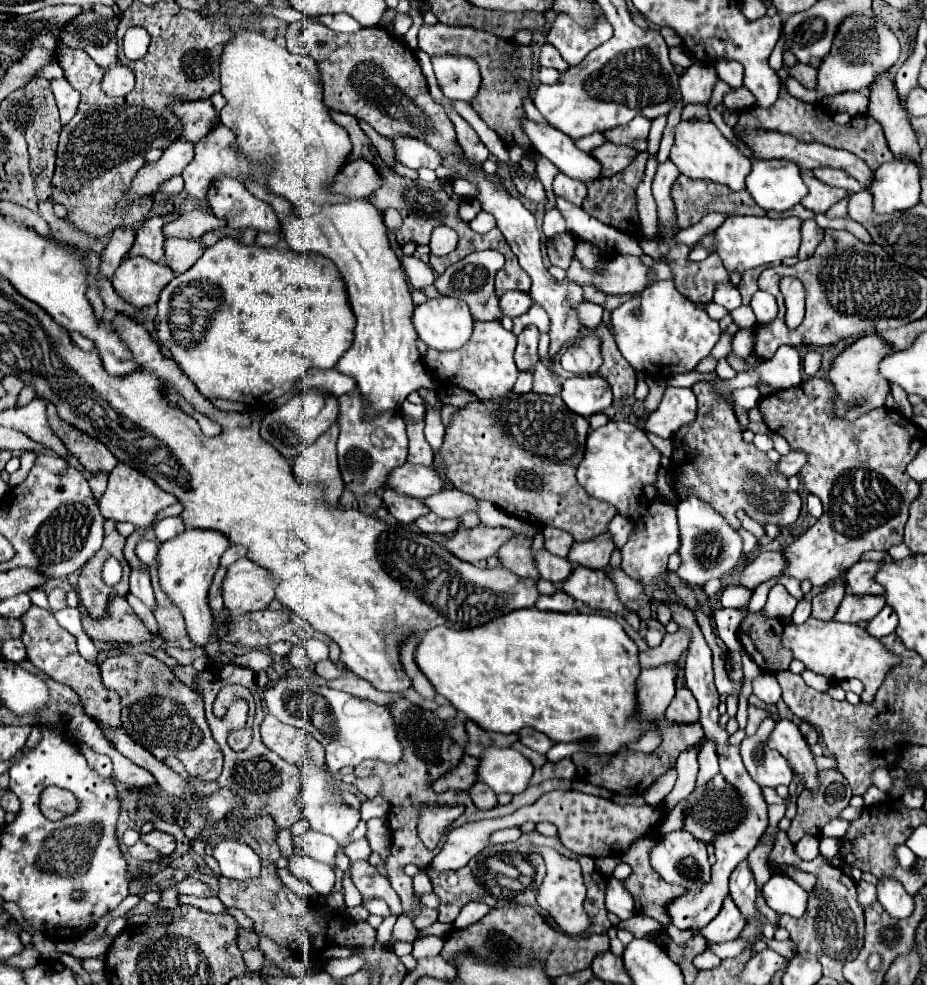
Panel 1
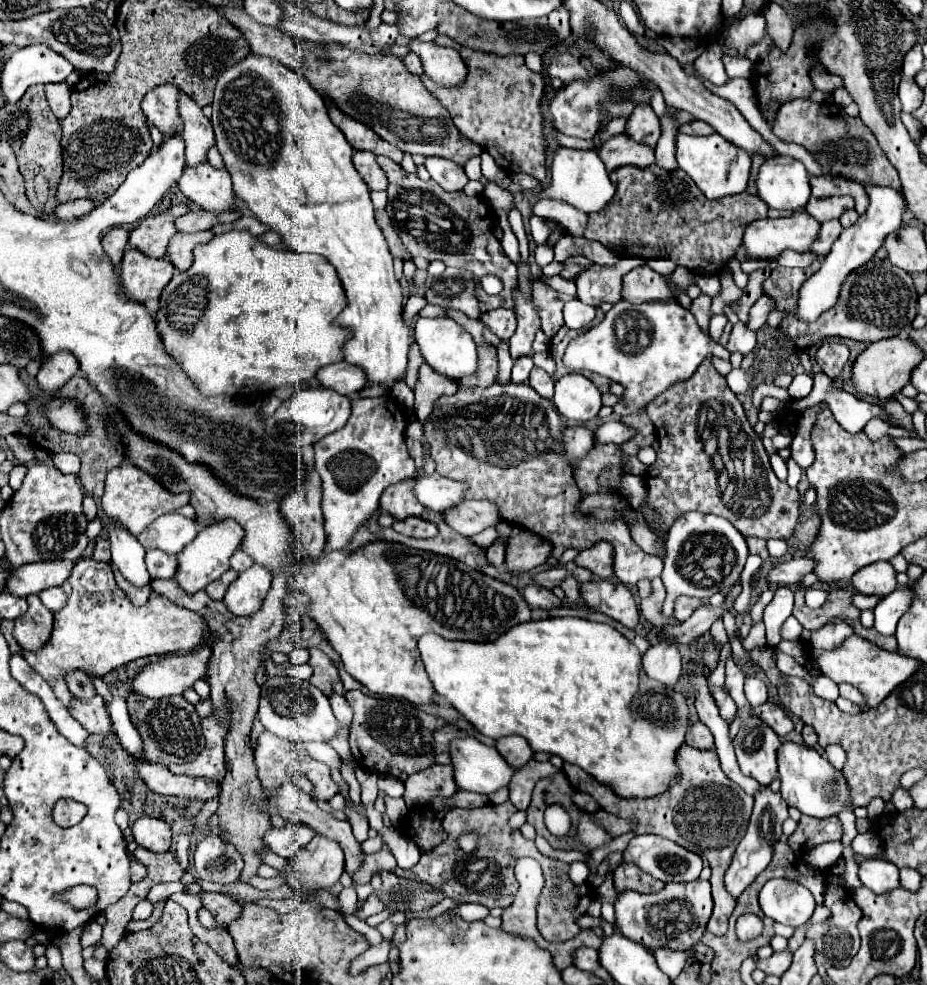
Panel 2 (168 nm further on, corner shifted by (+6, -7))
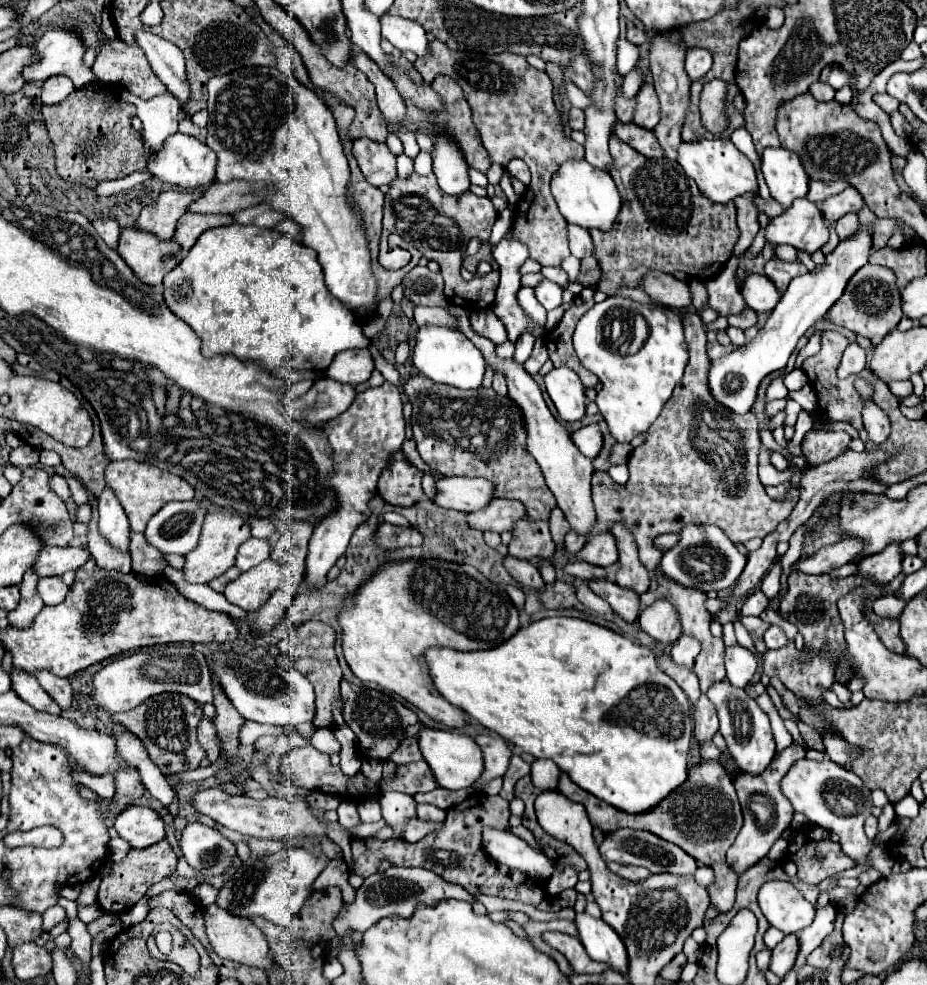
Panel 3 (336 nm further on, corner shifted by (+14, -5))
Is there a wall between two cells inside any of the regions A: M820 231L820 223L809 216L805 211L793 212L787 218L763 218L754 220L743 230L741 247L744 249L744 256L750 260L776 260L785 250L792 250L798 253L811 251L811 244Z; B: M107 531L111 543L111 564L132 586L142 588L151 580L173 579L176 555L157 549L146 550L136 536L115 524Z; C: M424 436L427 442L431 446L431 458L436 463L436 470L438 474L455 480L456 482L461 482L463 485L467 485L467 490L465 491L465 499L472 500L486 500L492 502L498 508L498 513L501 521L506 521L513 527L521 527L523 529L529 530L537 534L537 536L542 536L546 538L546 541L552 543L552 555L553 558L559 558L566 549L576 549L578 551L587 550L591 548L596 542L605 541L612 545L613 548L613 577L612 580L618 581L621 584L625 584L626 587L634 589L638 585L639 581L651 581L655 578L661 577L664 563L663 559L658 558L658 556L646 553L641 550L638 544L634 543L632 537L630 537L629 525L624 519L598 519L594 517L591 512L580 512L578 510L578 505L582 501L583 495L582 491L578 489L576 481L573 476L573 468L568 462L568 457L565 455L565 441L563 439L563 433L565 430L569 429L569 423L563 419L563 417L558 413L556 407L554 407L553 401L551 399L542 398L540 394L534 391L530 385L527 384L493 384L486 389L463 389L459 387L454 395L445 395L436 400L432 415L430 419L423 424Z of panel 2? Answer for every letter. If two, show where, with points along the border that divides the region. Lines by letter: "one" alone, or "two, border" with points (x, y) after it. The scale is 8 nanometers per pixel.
A: one
B: two, border (146, 550), (144, 563), (146, 572), (151, 579)
C: one

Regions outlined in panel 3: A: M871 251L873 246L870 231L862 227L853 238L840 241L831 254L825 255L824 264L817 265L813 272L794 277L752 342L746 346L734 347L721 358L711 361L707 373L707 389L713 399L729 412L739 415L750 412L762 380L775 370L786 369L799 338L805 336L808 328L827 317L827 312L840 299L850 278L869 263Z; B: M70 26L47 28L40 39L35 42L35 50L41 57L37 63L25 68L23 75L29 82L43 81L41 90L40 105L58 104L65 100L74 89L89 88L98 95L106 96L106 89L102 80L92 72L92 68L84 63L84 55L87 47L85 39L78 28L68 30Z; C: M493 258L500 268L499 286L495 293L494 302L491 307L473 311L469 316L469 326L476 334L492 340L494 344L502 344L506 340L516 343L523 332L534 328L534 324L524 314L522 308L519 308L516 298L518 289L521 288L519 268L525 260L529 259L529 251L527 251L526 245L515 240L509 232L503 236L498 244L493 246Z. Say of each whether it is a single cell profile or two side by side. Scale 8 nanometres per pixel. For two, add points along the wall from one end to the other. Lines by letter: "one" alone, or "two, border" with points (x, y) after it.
A: one
B: two, border (43, 81), (50, 75), (62, 73), (73, 83), (75, 88)
C: two, border (491, 307), (490, 310), (504, 326), (508, 339)

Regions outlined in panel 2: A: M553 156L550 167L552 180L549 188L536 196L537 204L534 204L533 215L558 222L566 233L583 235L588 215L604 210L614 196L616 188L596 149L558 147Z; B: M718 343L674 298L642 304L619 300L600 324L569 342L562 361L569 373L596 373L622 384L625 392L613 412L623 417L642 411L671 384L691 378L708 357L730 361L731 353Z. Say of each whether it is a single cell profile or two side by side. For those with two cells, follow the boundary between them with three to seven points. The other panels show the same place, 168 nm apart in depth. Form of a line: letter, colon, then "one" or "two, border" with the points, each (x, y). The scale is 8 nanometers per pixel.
A: two, border (537, 201), (549, 196), (561, 199), (577, 207), (587, 215)
B: one

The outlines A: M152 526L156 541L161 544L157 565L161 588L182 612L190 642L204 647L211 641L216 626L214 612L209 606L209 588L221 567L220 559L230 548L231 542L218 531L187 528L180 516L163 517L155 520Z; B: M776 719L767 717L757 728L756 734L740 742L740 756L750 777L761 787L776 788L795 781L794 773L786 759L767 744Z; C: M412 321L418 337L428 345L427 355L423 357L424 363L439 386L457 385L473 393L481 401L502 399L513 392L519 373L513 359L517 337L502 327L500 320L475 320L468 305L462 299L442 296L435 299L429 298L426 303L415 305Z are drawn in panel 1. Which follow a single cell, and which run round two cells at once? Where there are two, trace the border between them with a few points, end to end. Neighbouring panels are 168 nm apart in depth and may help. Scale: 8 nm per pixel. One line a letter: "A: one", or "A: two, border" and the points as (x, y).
A: two, border (186, 527), (176, 536), (160, 543)
B: one
C: two, border (475, 320), (472, 325), (471, 335), (460, 347), (447, 351), (428, 348)

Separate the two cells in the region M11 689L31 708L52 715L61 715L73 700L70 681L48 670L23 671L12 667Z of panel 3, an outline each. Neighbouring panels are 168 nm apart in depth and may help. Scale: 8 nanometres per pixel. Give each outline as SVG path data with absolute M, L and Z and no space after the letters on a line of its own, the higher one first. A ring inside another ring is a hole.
M12 667L9 677L11 679L11 689L24 702L30 704L31 708L38 710L38 712L61 715L63 709L60 709L57 702L41 688L38 681L28 671Z
M33 670L30 675L38 681L41 688L44 689L51 698L53 698L60 709L67 709L73 700L70 681L66 678L59 678L48 670Z

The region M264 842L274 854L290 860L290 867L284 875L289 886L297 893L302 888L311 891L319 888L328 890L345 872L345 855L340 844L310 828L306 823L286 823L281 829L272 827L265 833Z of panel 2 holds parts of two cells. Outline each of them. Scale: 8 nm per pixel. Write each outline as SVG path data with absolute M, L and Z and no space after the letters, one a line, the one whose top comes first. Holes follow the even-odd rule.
M286 823L281 829L272 827L264 835L264 842L268 849L290 860L297 857L299 850L305 849L315 836L315 830L306 823Z
M315 831L310 843L290 859L285 878L297 893L302 888L330 889L345 872L345 855L336 840Z

